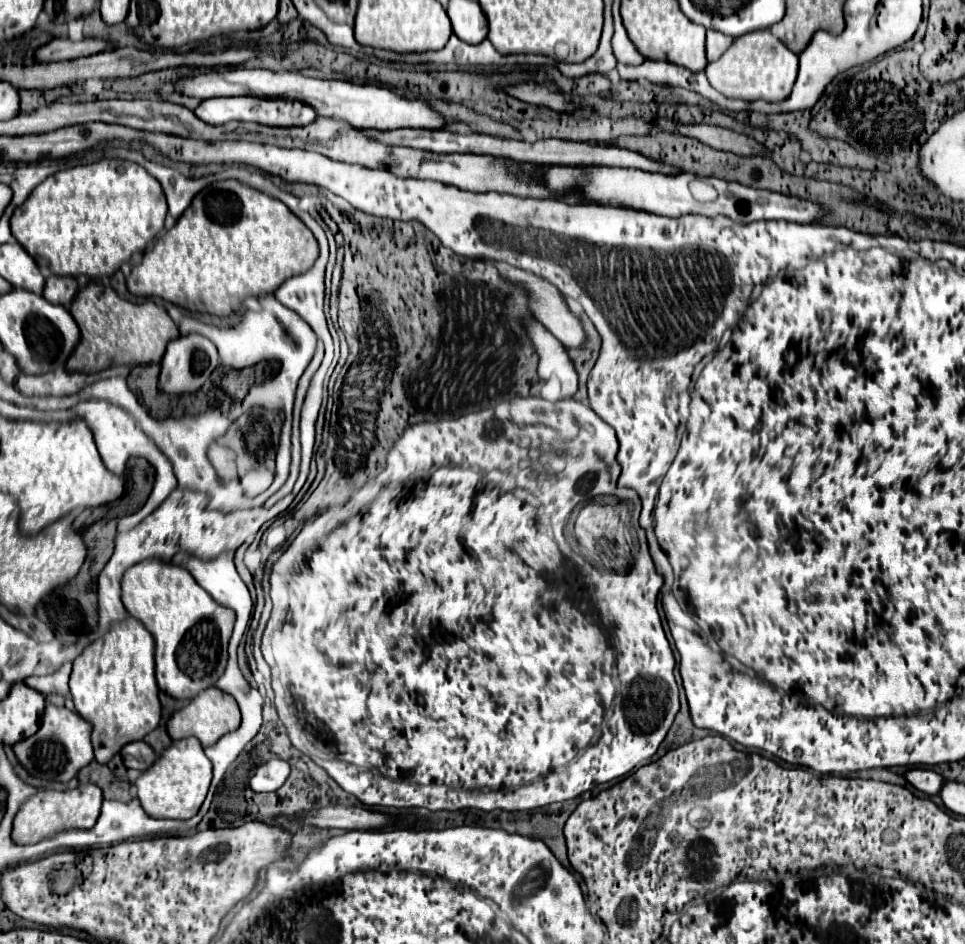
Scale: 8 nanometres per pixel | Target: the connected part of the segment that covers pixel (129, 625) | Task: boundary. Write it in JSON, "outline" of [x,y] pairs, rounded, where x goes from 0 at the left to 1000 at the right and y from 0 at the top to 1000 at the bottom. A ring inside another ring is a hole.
{"outline":[[[135,651],[118,658],[108,675],[77,698],[73,734],[79,753],[97,770],[95,789],[102,808],[112,808],[128,789],[160,774],[166,764],[166,743],[160,719],[160,677],[151,664]]]}

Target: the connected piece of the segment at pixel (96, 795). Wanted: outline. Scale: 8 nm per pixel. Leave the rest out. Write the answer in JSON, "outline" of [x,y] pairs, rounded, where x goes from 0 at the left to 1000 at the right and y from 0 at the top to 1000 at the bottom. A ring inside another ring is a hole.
{"outline":[[[95,829],[81,832],[79,836],[70,836],[70,838],[41,836],[17,861],[12,891],[19,895],[29,895],[29,893],[39,893],[48,887],[54,887],[56,882],[73,878],[73,876],[75,878],[93,878],[102,870],[104,853],[106,853],[106,838],[104,838],[104,834],[99,834]]]}

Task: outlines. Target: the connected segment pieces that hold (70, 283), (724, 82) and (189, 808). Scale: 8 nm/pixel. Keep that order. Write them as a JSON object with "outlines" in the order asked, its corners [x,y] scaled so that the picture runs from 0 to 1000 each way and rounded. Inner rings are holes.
{"outlines":[[[[50,293],[46,304],[46,315],[52,321],[62,321],[64,325],[73,325],[77,313],[81,308],[81,300],[77,293]]],[[[788,31],[763,39],[761,46],[750,54],[750,58],[744,65],[734,67],[730,75],[738,92],[752,103],[767,103],[773,107],[781,107],[781,105],[808,107],[819,101],[821,90],[825,86],[827,58],[819,54],[796,31]]],[[[203,781],[180,785],[166,798],[162,808],[141,825],[147,857],[162,868],[197,868],[205,861],[220,827],[220,808]]]]}

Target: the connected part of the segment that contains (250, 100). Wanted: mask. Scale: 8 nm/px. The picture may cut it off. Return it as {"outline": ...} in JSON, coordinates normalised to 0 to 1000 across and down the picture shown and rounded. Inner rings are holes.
{"outline":[[[224,103],[209,107],[201,122],[216,130],[216,132],[232,132],[236,128],[251,128],[251,130],[269,130],[278,135],[307,135],[307,132],[319,132],[327,126],[327,118],[319,113],[317,109],[307,109],[298,105],[267,105],[267,103]]]}

